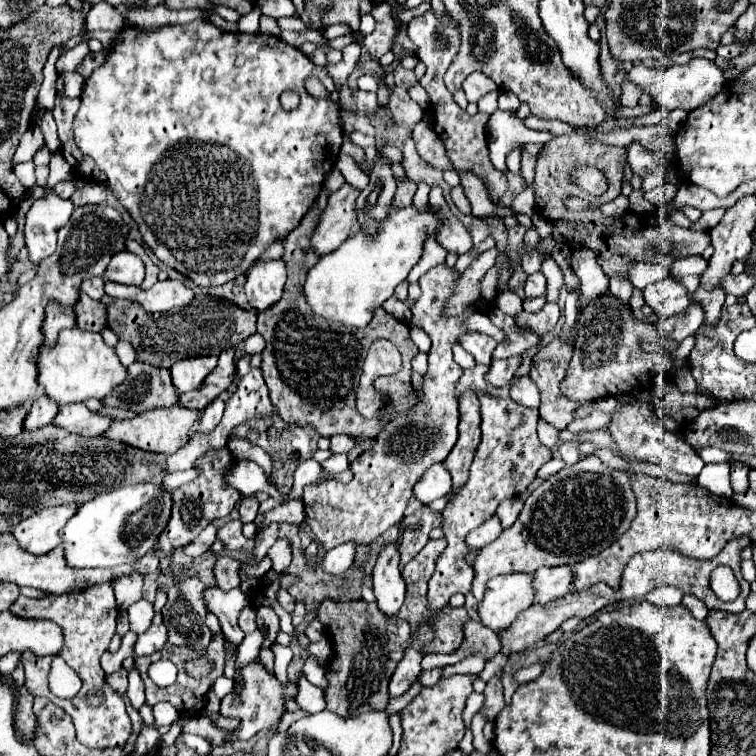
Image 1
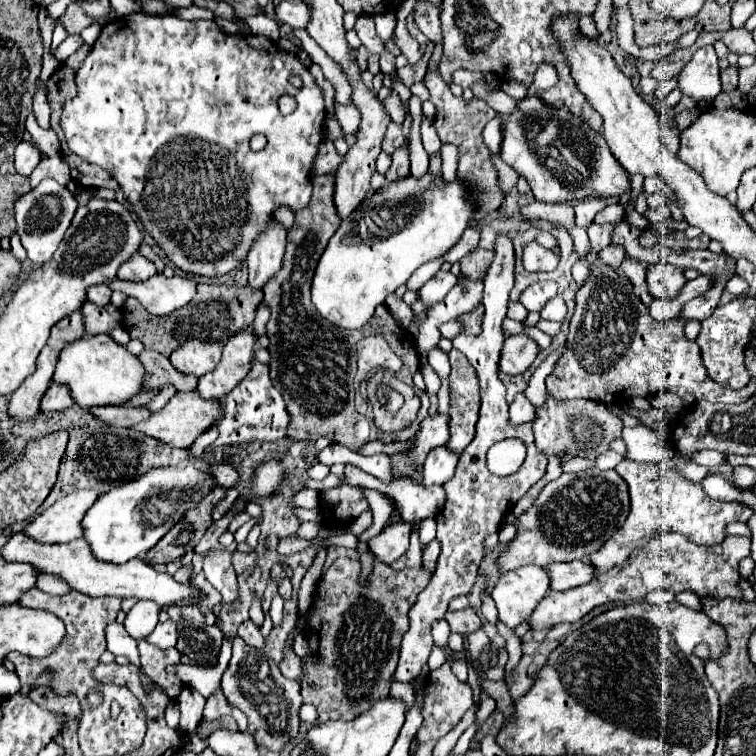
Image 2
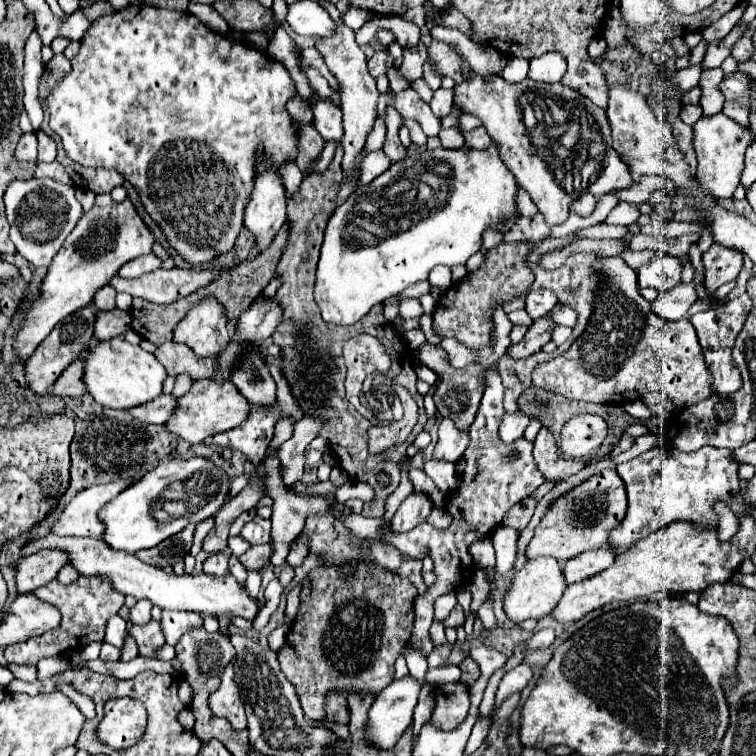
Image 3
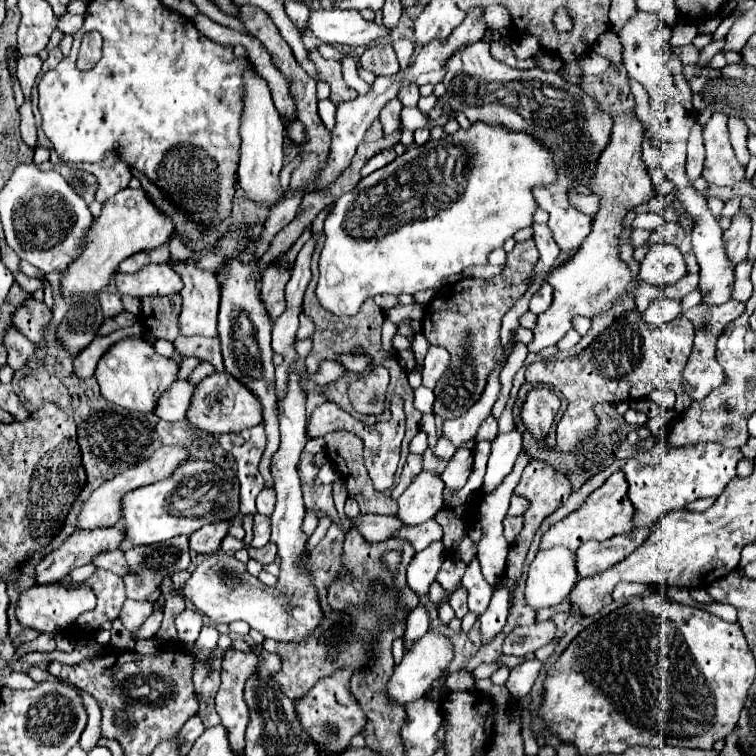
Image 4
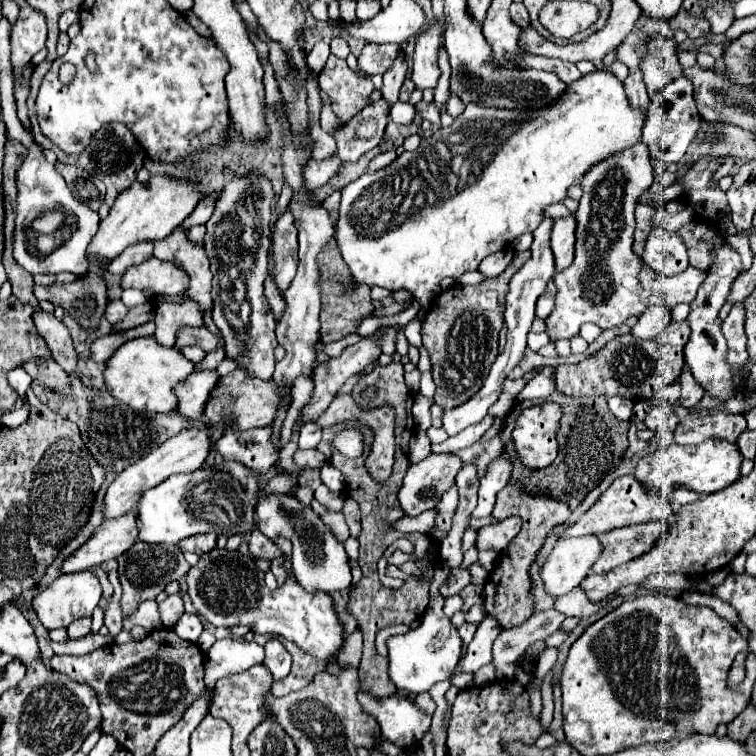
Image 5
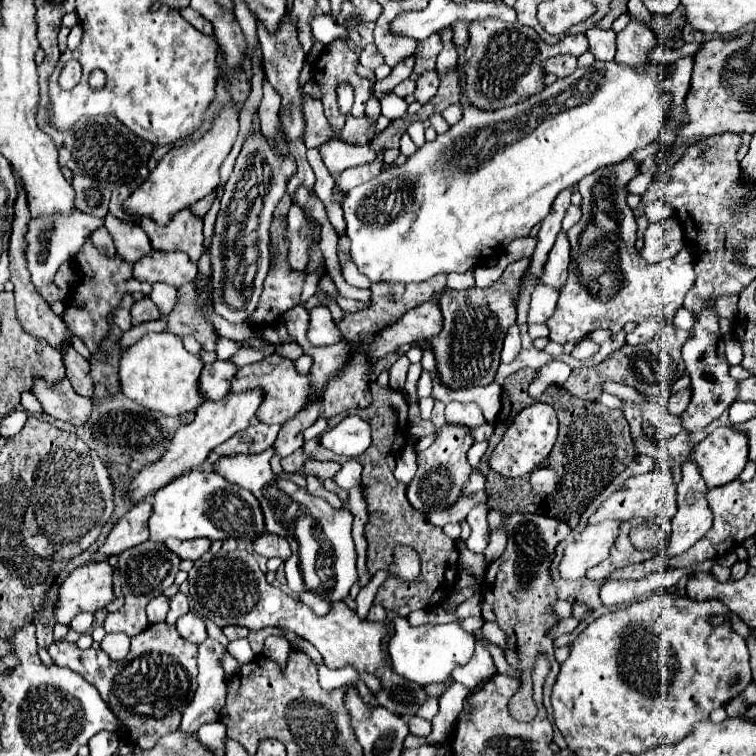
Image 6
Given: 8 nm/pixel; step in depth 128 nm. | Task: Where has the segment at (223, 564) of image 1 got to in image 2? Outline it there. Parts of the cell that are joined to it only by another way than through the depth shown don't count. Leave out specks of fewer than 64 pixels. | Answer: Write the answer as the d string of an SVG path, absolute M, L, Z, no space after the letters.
M234 552L234 556L232 556L234 572L236 574L242 574L242 572L250 570L254 566L254 560L256 560L256 554L254 552L252 554L238 554L238 552Z

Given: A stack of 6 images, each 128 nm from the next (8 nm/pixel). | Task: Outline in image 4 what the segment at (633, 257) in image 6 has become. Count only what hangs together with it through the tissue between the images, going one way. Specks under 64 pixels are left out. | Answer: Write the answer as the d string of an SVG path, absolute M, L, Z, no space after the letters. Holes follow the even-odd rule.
M630 114L614 116L614 128L612 128L612 140L608 148L602 152L598 160L596 176L592 178L590 190L600 194L602 204L594 218L592 232L582 242L578 254L570 258L562 268L554 270L548 278L548 284L554 288L554 302L544 312L538 314L536 326L534 326L534 338L528 344L530 352L540 352L546 346L554 346L570 328L574 316L586 316L592 318L612 306L616 298L620 298L626 292L636 292L636 286L630 284L632 276L628 266L618 258L616 240L622 232L622 218L628 210L632 210L638 204L648 202L654 198L654 186L650 182L648 170L642 162L642 122L638 118L632 118ZM686 274L684 278L680 278L676 284L666 286L664 294L672 296L672 298L684 298L688 292L692 292L698 286L698 274Z

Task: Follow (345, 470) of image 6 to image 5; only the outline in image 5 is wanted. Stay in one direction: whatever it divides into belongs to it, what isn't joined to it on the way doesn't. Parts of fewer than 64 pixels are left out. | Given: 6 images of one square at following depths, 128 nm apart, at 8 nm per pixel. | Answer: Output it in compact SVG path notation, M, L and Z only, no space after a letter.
M324 464L320 470L320 480L322 484L326 484L330 490L340 492L344 488L344 476L340 476L340 470L336 470L330 464Z

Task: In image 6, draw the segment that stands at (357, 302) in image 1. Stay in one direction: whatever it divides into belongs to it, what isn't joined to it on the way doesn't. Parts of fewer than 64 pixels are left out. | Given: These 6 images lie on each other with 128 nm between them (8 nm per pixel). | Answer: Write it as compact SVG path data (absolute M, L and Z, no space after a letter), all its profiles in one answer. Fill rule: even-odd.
M465 47L457 49L462 120L450 126L448 132L438 134L434 142L418 148L416 154L408 156L404 166L382 170L370 182L346 192L342 210L346 236L350 238L350 256L358 270L372 282L424 282L436 274L462 274L476 266L480 258L498 258L512 240L528 236L530 230L548 216L554 198L562 190L578 184L594 170L618 164L634 150L652 144L660 128L664 128L660 94L672 92L672 100L682 104L694 68L692 56L680 58L668 66L672 78L662 80L660 72L650 64L648 72L640 74L614 60L608 64L594 62L590 68L578 68L574 74L556 80L552 86L514 106L488 112L472 106L466 98L465 50ZM466 138L472 138L472 150L476 150L476 158L482 158L480 166L462 168L456 164L456 146ZM414 342L414 346L422 350L422 362L420 362L420 364L422 364L422 368L424 368L424 370L430 370L432 378L436 378L436 368L434 368L434 356L432 356L432 354L430 354L430 352L426 350L426 348L422 348L422 346L418 344L418 342Z

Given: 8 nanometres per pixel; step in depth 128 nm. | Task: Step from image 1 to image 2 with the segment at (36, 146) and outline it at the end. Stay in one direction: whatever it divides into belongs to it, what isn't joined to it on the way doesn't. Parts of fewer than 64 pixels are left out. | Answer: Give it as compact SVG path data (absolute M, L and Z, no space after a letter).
M38 84L38 92L34 96L34 114L36 114L40 128L48 130L50 128L50 106L46 102L46 94L42 90L42 84Z

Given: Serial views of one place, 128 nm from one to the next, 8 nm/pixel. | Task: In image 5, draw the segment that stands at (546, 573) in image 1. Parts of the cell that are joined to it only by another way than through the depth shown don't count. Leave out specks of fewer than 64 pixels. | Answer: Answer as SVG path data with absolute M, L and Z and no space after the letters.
M648 522L648 524L616 528L612 532L600 534L598 540L602 544L602 552L596 564L592 566L592 572L604 574L624 562L630 562L632 558L642 556L654 546L660 532L662 532L660 522Z

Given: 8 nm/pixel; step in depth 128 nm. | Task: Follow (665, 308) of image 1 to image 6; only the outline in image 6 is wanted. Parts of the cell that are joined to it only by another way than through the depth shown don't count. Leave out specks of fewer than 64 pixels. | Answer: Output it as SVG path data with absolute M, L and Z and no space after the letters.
M668 218L654 222L644 232L644 248L640 254L646 262L664 262L672 260L686 246L684 228L678 218Z

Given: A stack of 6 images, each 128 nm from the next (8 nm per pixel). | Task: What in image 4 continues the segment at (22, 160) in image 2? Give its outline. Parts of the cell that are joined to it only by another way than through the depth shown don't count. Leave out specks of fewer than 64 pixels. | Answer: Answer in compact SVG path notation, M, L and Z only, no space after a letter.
M26 100L26 104L20 108L20 116L22 116L22 122L20 122L20 130L22 130L22 140L28 148L36 148L36 126L34 126L34 114L32 114L32 108L30 108L30 102Z

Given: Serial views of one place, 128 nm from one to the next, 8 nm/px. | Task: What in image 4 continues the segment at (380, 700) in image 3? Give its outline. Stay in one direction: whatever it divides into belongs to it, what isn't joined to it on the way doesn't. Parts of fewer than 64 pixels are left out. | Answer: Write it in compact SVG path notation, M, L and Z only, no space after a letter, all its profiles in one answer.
M426 632L426 636L422 640L418 640L410 652L404 654L402 664L394 668L394 674L386 684L388 700L396 702L398 706L406 706L408 702L420 700L426 694L426 690L432 688L432 682L440 674L444 674L444 668L450 662L452 662L452 642L438 632Z

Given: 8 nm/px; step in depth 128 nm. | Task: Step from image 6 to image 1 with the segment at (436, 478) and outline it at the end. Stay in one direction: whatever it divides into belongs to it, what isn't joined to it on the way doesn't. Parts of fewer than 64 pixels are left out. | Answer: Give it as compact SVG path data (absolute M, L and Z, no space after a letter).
M386 544L374 564L374 596L378 608L386 616L396 616L404 602L406 584L400 576L398 562L398 544Z

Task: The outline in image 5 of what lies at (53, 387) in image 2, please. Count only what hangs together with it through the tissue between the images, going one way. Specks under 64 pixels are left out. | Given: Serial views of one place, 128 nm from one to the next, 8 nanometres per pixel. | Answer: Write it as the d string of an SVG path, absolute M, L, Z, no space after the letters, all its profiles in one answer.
M146 322L144 326L138 326L138 328L130 328L126 332L112 332L112 334L106 334L106 336L100 336L98 340L92 342L90 346L90 352L92 352L92 360L94 362L106 362L124 342L132 340L132 338L138 338L138 336L152 336L154 334L154 322Z

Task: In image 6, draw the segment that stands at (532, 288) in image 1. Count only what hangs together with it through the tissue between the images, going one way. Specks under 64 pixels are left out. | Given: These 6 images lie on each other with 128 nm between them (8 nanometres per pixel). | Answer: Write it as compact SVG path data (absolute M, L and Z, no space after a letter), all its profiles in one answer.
M541 284L537 285L531 295L527 323L546 323L555 311L558 298L559 292L556 288Z

